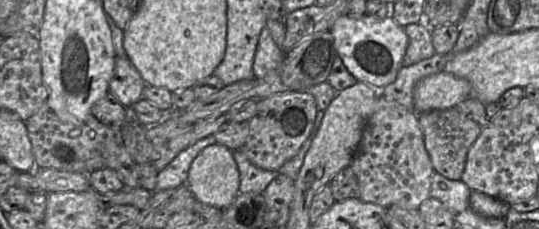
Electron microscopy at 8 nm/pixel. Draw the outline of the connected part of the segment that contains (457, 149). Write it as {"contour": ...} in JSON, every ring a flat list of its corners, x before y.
{"contour":[[468,97,448,109,417,114,424,136,425,148,431,158,434,170,447,179,461,180,469,149,489,122,485,104,473,97]]}

